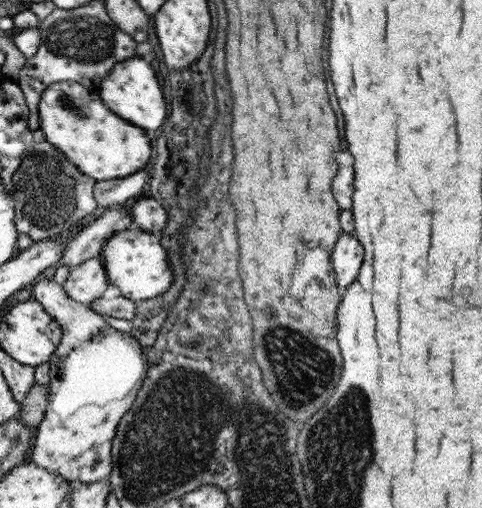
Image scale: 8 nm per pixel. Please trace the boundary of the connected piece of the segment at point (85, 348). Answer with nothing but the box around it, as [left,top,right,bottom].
[28,273,148,483]

